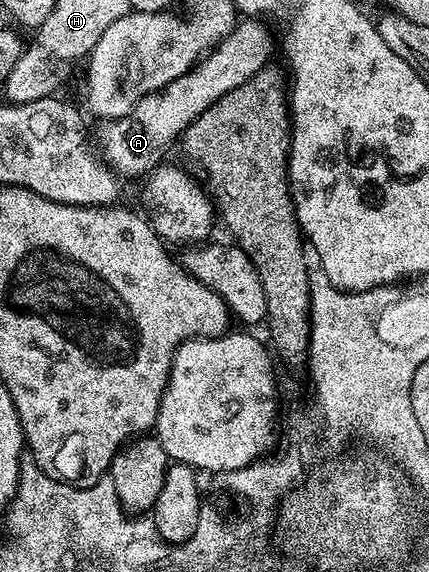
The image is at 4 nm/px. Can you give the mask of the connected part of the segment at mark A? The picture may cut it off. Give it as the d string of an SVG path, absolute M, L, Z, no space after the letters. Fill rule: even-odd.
M247 17L236 22L235 27L223 38L223 42L206 52L199 62L173 81L162 91L154 91L137 103L129 117L109 119L99 131L97 150L104 163L120 177L146 176L164 162L163 154L180 142L182 133L209 105L213 105L225 93L245 85L245 81L272 62L271 50L277 47L277 39L271 36L266 22Z

